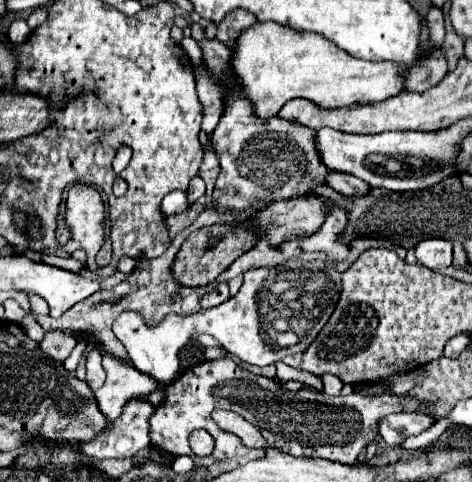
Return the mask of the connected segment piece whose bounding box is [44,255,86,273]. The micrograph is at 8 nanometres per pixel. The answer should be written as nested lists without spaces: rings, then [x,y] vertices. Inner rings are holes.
[[[44,255],[44,263],[50,263],[50,265],[56,265],[56,267],[62,267],[62,269],[68,269],[68,271],[82,271],[86,269],[86,263],[74,259],[74,257],[52,257],[52,255]]]

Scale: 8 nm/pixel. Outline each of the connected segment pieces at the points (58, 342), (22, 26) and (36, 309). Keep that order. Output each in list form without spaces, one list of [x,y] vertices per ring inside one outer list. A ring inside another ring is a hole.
[[[62,331],[46,333],[44,341],[40,343],[40,349],[44,349],[46,355],[58,363],[62,363],[72,353],[74,347],[76,347],[76,339],[72,335],[62,333]]]
[[[24,19],[12,21],[12,25],[10,25],[10,29],[8,29],[8,39],[10,39],[14,45],[20,45],[20,43],[24,43],[28,37],[30,37],[30,29],[28,29],[26,21],[24,21]]]
[[[28,295],[28,297],[30,297],[30,313],[48,315],[48,305],[44,299],[40,299],[38,295]]]

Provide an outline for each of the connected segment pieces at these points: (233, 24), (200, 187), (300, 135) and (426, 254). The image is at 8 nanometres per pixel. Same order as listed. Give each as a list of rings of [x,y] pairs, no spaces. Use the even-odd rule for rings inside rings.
[[[236,9],[234,13],[228,13],[228,17],[224,17],[218,23],[218,33],[216,39],[222,41],[226,47],[234,47],[234,41],[238,39],[238,35],[256,23],[256,17],[252,13],[246,13],[244,9]]]
[[[194,177],[189,184],[187,193],[189,204],[192,205],[197,202],[197,200],[205,194],[206,185],[205,182],[199,177]]]
[[[234,87],[226,97],[226,111],[214,131],[212,143],[220,161],[220,175],[214,189],[216,207],[244,209],[258,199],[284,201],[312,195],[312,187],[324,185],[324,177],[330,173],[318,157],[314,131],[278,117],[262,121],[250,107],[250,101],[246,101],[238,87]]]
[[[426,239],[414,247],[416,259],[428,269],[444,269],[452,265],[452,243],[444,239]]]

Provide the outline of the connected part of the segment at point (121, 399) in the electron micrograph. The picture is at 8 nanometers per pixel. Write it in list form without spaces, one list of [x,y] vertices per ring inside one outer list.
[[[104,355],[104,367],[108,371],[106,383],[94,393],[94,397],[98,401],[98,409],[110,421],[120,417],[122,407],[130,399],[140,399],[158,389],[158,381],[154,377],[138,373],[130,363],[118,361],[116,357]]]

